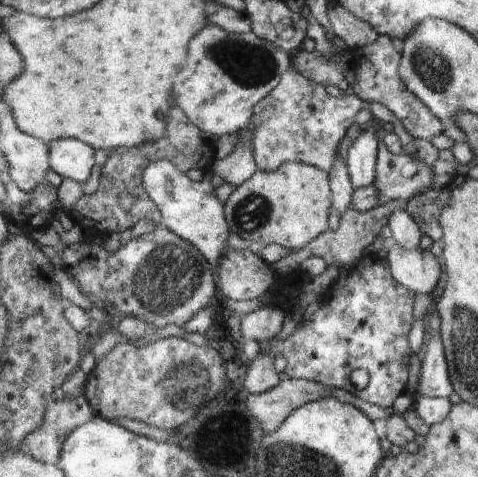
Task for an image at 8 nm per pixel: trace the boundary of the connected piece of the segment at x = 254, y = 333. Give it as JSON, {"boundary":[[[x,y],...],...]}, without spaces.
{"boundary":[[[261,305],[241,320],[241,334],[246,341],[267,342],[273,340],[283,328],[285,313],[277,306]]]}

